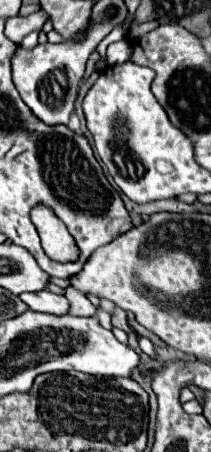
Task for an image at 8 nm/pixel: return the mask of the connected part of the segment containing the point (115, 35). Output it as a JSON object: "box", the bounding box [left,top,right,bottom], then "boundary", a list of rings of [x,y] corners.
{"box":[96,24,125,58],"boundary":[[[119,24],[119,28],[113,28],[113,30],[111,30],[111,32],[109,32],[101,42],[99,42],[99,46],[96,48],[97,52],[99,52],[99,56],[105,58],[105,50],[107,50],[107,46],[113,44],[113,42],[123,40],[123,36],[125,36],[125,34],[123,34],[123,26]]]}

